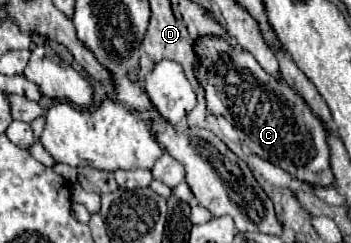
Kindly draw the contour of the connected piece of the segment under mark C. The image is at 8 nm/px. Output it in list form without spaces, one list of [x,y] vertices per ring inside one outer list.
[[[207,34],[207,38],[199,38],[199,42],[195,42],[195,56],[195,78],[205,90],[207,110],[227,118],[253,154],[275,162],[275,166],[313,188],[335,184],[327,130],[295,88],[279,78],[271,78],[271,74],[255,62],[253,54],[239,50],[239,46],[233,46],[221,36],[211,38],[211,34]]]

